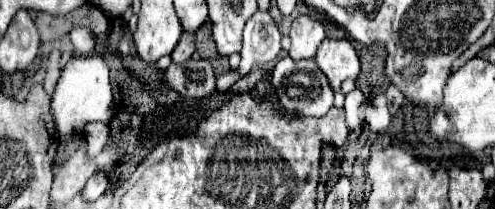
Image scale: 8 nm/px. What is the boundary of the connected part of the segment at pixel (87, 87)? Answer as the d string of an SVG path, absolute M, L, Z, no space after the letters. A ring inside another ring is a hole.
M69 61L69 63L65 65L65 69L61 71L61 77L59 77L59 81L57 81L55 93L53 93L53 97L51 97L51 115L53 115L55 129L57 129L57 133L59 133L59 135L73 135L73 133L81 133L81 131L83 131L83 127L85 127L87 123L91 123L91 121L111 121L111 117L113 117L113 93L111 93L111 81L109 81L109 67L105 65L105 61L103 61L103 65L95 65L95 61Z

